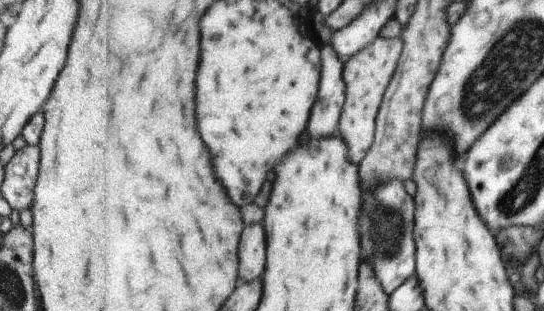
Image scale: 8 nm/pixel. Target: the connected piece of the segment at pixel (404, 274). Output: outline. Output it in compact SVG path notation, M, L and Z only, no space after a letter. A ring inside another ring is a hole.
M395 180L395 182L382 183L378 190L373 193L372 191L365 191L362 186L362 194L364 204L365 204L365 214L361 214L361 240L363 240L363 256L367 258L367 260L373 260L373 266L376 270L376 275L378 279L382 282L384 289L388 291L390 295L392 295L401 285L404 284L408 278L415 276L416 274L416 237L415 237L415 228L416 228L416 208L415 208L415 200L413 200L413 196L409 196L407 192L405 192L405 186L403 186L403 182L399 182L399 180Z

